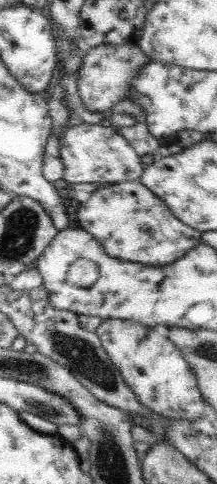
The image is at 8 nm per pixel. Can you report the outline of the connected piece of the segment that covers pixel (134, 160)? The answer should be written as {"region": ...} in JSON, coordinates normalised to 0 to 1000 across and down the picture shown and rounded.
{"region":[[[392,254],[318,260],[272,295],[281,333],[295,341],[295,370],[318,378],[558,378],[645,374],[664,345],[650,322],[594,293],[521,262]]]}

